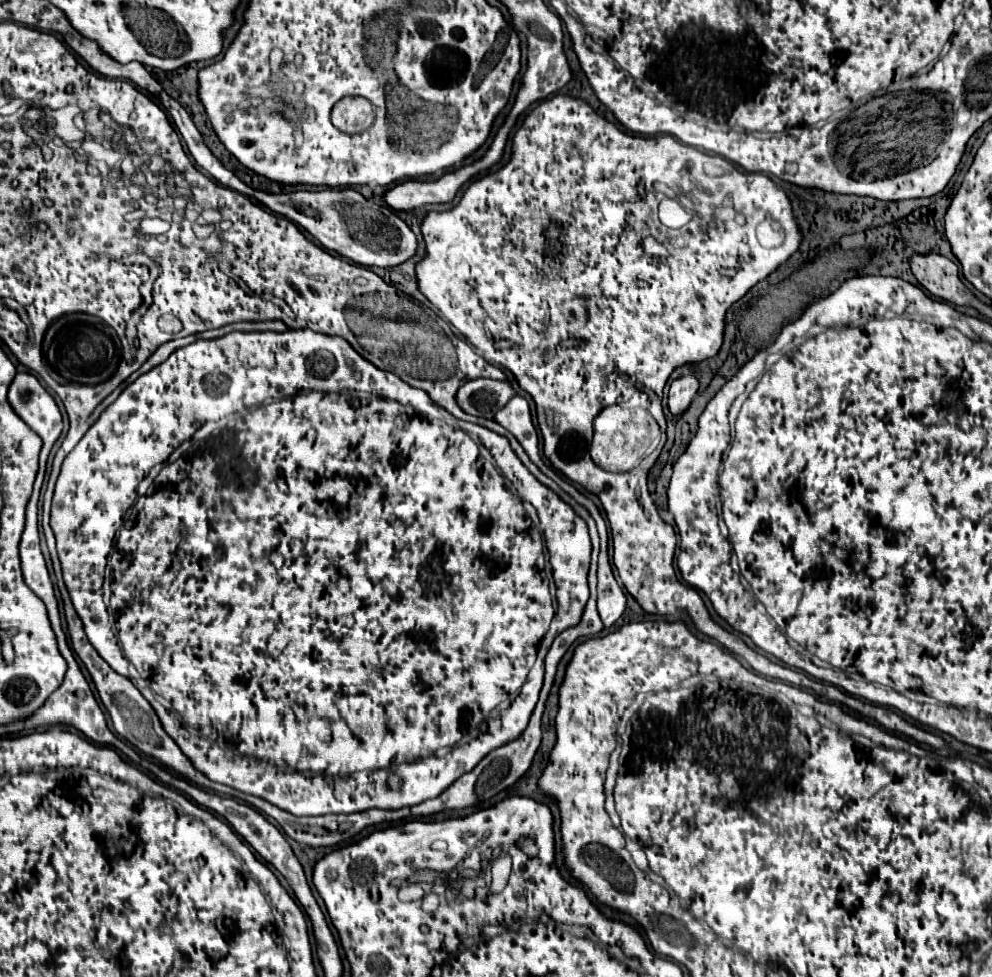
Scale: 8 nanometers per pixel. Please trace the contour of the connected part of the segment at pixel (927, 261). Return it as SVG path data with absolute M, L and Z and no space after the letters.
M913 255L909 257L909 265L917 281L937 299L943 299L953 305L973 305L973 293L961 283L959 267L943 255Z

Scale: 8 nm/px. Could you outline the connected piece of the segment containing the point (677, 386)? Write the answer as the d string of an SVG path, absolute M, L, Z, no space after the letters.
M683 375L681 379L673 381L669 387L669 397L667 397L667 407L671 411L671 415L681 415L687 411L687 407L691 405L695 393L697 393L697 379L693 375Z

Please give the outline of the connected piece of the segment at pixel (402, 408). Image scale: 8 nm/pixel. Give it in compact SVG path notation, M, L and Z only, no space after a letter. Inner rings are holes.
M311 329L285 331L285 333L273 333L273 331L263 331L263 333L239 333L239 331L233 331L233 333L225 335L225 337L211 339L211 341L199 339L199 341L195 341L193 345L187 345L187 347L177 349L175 353L171 353L171 357L169 357L165 363L153 367L149 373L141 375L141 377L135 379L131 385L127 385L125 391L117 397L117 401L111 403L111 405L101 413L101 417L89 427L89 431L85 433L85 437L79 441L79 445L65 457L65 461L63 461L63 465L61 465L61 473L59 473L57 483L55 483L55 493L53 493L53 503L51 503L51 529L53 529L55 539L57 539L57 553L59 553L59 561L61 561L61 567L63 567L63 579L65 579L65 585L67 585L67 591L69 591L69 595L71 595L71 601L73 601L73 607L75 607L79 619L83 621L83 627L85 627L85 633L87 633L91 645L97 649L97 653L101 655L111 668L119 669L119 671L127 671L127 667L129 667L129 677L131 679L135 680L139 677L145 679L145 685L151 687L151 691L147 691L146 688L143 688L140 691L147 701L151 703L151 707L155 709L155 713L159 715L165 733L167 733L169 737L175 739L175 743L179 745L179 749L183 751L183 755L195 765L195 769L199 769L199 771L201 771L205 777L209 777L211 781L229 785L229 787L233 787L233 789L237 789L237 791L243 791L243 793L247 793L247 795L263 797L265 801L277 805L277 807L283 809L283 811L295 813L297 817L303 817L303 815L351 814L359 813L359 811L367 811L367 809L373 809L373 807L379 807L379 809L399 809L399 807L407 807L407 805L417 805L417 803L421 803L421 801L425 801L425 799L437 797L437 795L443 793L455 779L459 779L461 775L473 771L473 767L475 767L489 751L493 751L493 749L505 745L507 741L513 741L515 737L519 737L519 735L523 733L523 729L527 727L527 721L529 721L529 717L531 717L535 705L537 705L544 679L544 659L555 639L555 635L559 635L559 631L563 631L563 629L567 629L567 627L573 627L573 625L581 619L583 607L585 607L585 603L587 603L587 599L589 599L587 571L589 571L589 557L591 557L591 541L589 541L589 535L587 535L587 525L585 525L585 521L583 521L581 517L577 517L575 511L573 511L565 501L561 501L549 487L541 485L541 483L525 469L525 465L519 461L519 457L515 457L515 453L513 453L513 449L509 447L509 441L507 441L505 437L501 437L501 435L497 435L497 433L493 433L493 431L489 431L489 429L481 427L481 425L457 421L457 419L451 417L447 411L443 411L443 408L435 405L425 391L411 387L411 385L403 383L397 375L387 373L387 371L381 371L381 369L377 369L375 365L371 365L369 361L365 361L365 359L363 359L347 341L343 341L343 339L339 339L339 337L329 337L329 335L323 335L323 333L313 333ZM173 451L177 453L177 457L171 457L171 459L169 459L169 455L171 455ZM135 497L139 497L139 501L137 501L137 505L133 507L129 521L125 521L125 525L121 527L123 517L125 517L125 511L131 507L131 501L135 501ZM533 525L543 527L545 547L547 547L547 551L549 551L549 563L551 563L551 571L553 571L553 579L555 579L555 585L557 587L556 612L554 617L553 605L551 605L551 595L549 595L549 587L547 587L547 585L549 585L549 579L547 579L547 573L545 573L543 539L541 533L539 533L539 529L535 529ZM119 527L121 527L121 533L119 533L119 539L117 539L117 551L119 551L119 555L121 555L121 565L119 565L119 567L121 567L121 573L119 573L119 575L113 579L113 583L111 583L111 598L109 606L107 606L109 609L107 613L105 603L103 603L103 573L105 573L105 561L107 561L108 555L113 550L115 531L117 531ZM447 747L449 747L451 751L445 751L445 753L439 757L439 755L437 755L437 749L447 749ZM389 773L397 773L397 775L403 779L401 791L391 791L391 789L389 789L389 785L387 785Z

